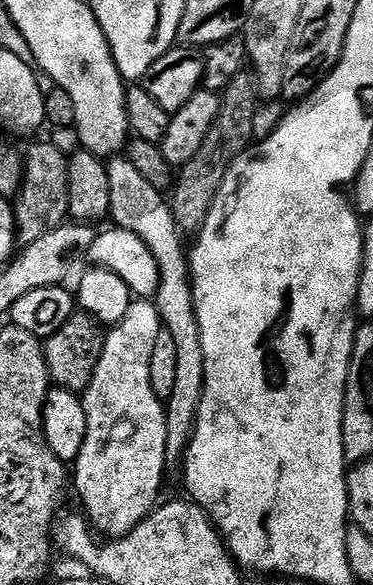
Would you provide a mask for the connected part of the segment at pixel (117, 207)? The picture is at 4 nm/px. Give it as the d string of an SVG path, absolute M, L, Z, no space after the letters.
M129 157L111 158L106 163L106 172L110 194L109 218L114 219L113 226L136 233L158 262L158 316L162 319L163 328L172 333L172 341L176 341L176 385L172 385L170 398L164 403L168 425L166 457L170 461L181 460L194 436L194 422L204 393L204 349L200 349L200 325L196 321L194 288L190 286L188 247L182 244L184 235L178 230L167 196L157 191L138 172Z

